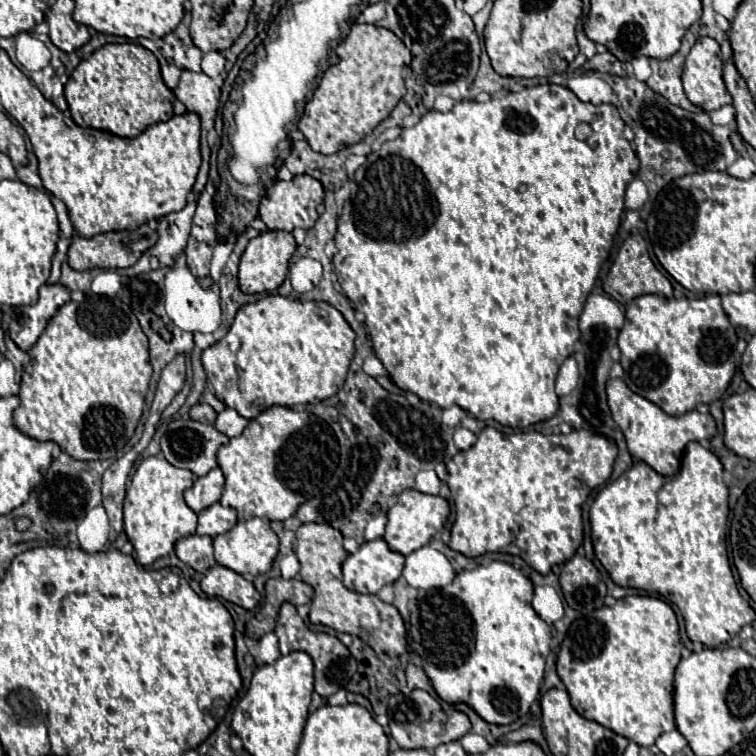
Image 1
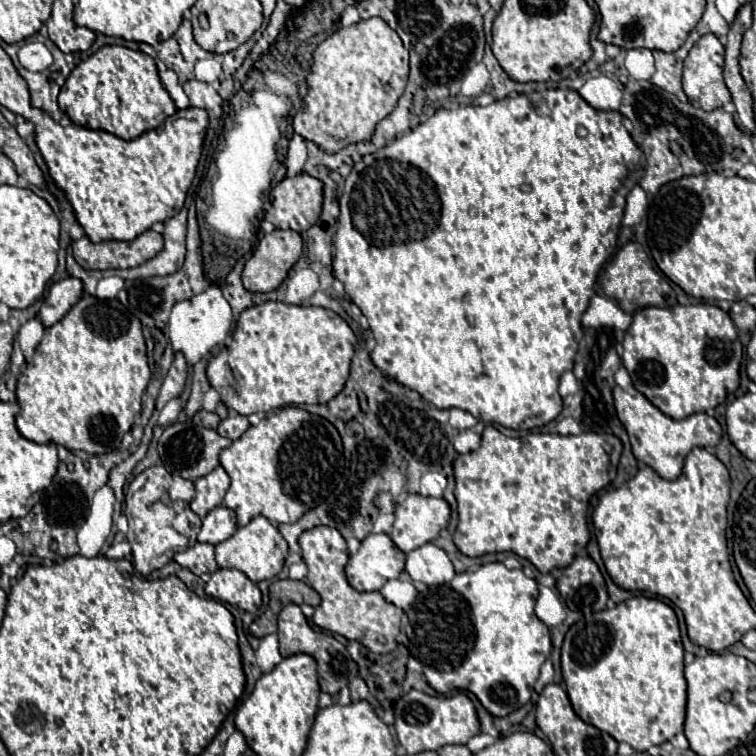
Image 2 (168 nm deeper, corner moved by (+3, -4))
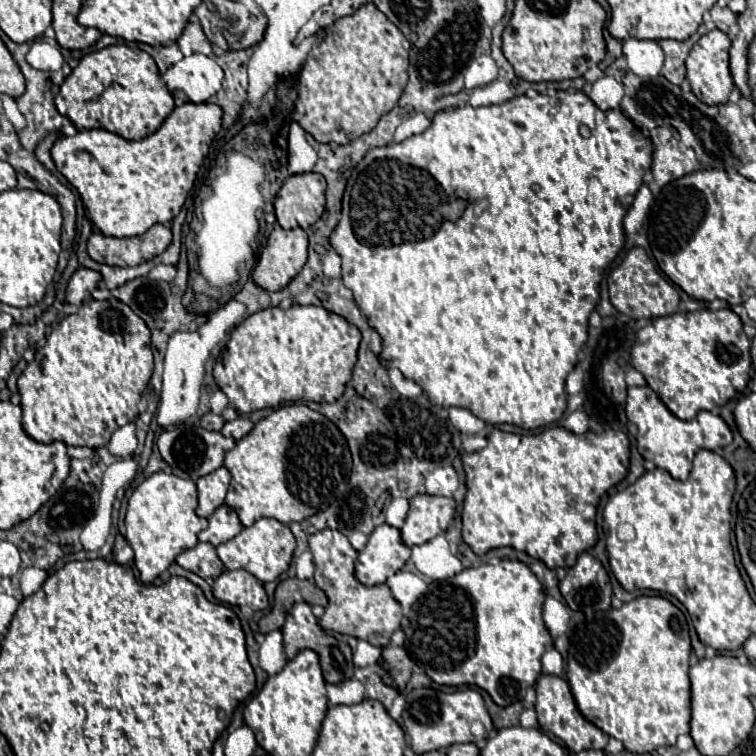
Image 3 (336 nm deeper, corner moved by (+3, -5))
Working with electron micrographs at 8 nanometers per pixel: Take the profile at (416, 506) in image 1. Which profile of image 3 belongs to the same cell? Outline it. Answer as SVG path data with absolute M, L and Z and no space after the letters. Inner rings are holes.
M419 494L411 498L409 514L401 528L401 538L407 546L425 544L427 540L443 534L455 514L455 500L445 496Z

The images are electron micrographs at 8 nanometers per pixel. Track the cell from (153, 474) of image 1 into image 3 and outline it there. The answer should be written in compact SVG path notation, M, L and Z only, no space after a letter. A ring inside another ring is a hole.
M155 472L143 480L131 494L127 504L127 542L135 552L135 566L139 570L141 582L153 582L161 572L165 572L181 554L197 544L197 534L207 526L205 518L195 514L197 488L193 480L183 480L175 474Z

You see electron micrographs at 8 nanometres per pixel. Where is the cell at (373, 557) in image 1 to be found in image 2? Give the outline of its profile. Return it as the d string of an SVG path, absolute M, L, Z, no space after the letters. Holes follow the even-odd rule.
M371 533L361 541L357 553L345 567L347 581L357 591L379 591L389 579L405 569L405 553L387 533Z

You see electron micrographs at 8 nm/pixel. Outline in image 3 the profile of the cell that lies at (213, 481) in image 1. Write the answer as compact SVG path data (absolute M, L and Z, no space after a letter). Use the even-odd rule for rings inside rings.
M221 466L219 470L215 470L207 476L201 476L197 480L199 506L197 506L195 512L201 518L209 518L215 512L215 508L219 508L223 504L227 488L229 488L229 480L231 480L231 474L225 466Z

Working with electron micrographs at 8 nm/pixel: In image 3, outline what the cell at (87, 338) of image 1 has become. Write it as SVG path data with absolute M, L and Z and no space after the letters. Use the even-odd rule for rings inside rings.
M109 298L105 302L89 300L55 324L47 344L37 350L35 360L27 364L17 380L25 434L43 444L59 440L67 446L87 446L93 450L105 446L115 430L129 424L139 414L137 404L153 372L149 340L151 334L145 322L117 298Z

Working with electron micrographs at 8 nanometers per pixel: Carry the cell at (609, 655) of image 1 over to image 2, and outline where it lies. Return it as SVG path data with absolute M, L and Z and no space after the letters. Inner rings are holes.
M633 597L623 603L619 603L615 609L603 609L599 613L593 613L589 619L577 621L575 625L569 627L565 641L563 641L563 651L561 651L561 671L567 687L567 695L571 699L571 705L575 713L589 725L595 725L597 729L609 733L615 741L625 741L629 743L635 751L647 751L653 745L661 745L665 741L671 741L677 733L683 731L685 723L685 703L687 703L687 681L683 677L683 645L681 645L681 633L679 633L679 623L675 611L659 601L659 599L649 599L649 597Z

